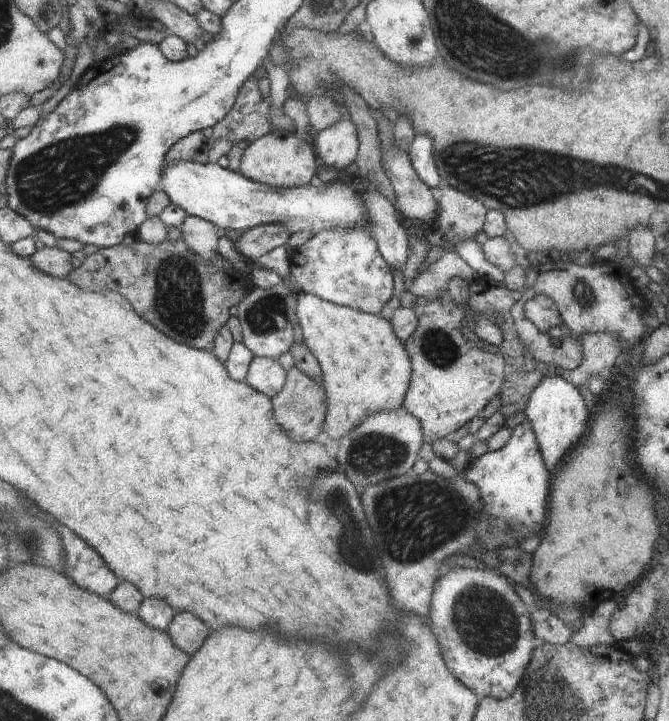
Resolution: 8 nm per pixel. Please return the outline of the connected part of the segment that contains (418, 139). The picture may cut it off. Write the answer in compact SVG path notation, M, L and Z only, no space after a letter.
M416 134L408 153L419 178L425 182L426 186L436 191L438 186L443 184L443 180L439 174L439 168L435 164L433 138L429 134Z

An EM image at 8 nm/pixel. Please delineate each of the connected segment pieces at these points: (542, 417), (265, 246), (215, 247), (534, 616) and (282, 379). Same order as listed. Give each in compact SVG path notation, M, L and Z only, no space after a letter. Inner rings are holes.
M545 376L539 381L539 384L531 390L529 402L523 412L537 441L539 456L548 471L586 434L591 418L577 389L573 388L567 380L557 376Z
M281 224L261 225L243 231L235 242L235 250L254 262L264 254L287 244L289 238L291 232Z
M189 215L180 230L189 250L201 254L205 260L215 260L219 256L220 231L216 224Z
M530 608L530 622L533 636L537 641L550 645L565 644L577 629L576 625L563 624L556 615L549 614L545 608Z
M255 356L248 370L246 383L273 398L286 388L286 380L287 371L277 360Z

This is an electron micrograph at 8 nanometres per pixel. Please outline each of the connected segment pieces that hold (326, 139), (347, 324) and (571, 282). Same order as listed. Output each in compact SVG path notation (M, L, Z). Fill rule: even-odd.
M348 115L321 132L315 133L315 151L321 165L353 171L360 151L357 125Z
M305 293L298 295L297 314L303 341L317 357L323 372L328 404L325 439L339 441L363 418L404 406L412 384L413 363L390 321Z
M548 258L544 265L535 266L537 277L533 286L521 292L520 298L512 304L509 313L512 320L513 335L520 347L527 348L535 360L549 368L572 369L581 362L581 346L578 337L590 334L611 334L619 342L620 357L628 361L628 352L635 343L643 343L649 333L642 320L644 312L649 311L647 301L641 296L627 274L627 268L613 261L594 261L587 266L564 263ZM533 296L549 298L559 315L560 325L540 331L527 320L523 310L524 302Z

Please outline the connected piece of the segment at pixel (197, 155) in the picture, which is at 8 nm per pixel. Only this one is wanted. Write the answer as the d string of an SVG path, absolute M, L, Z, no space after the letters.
M201 131L183 137L169 150L166 160L168 165L177 162L209 163L210 139Z

